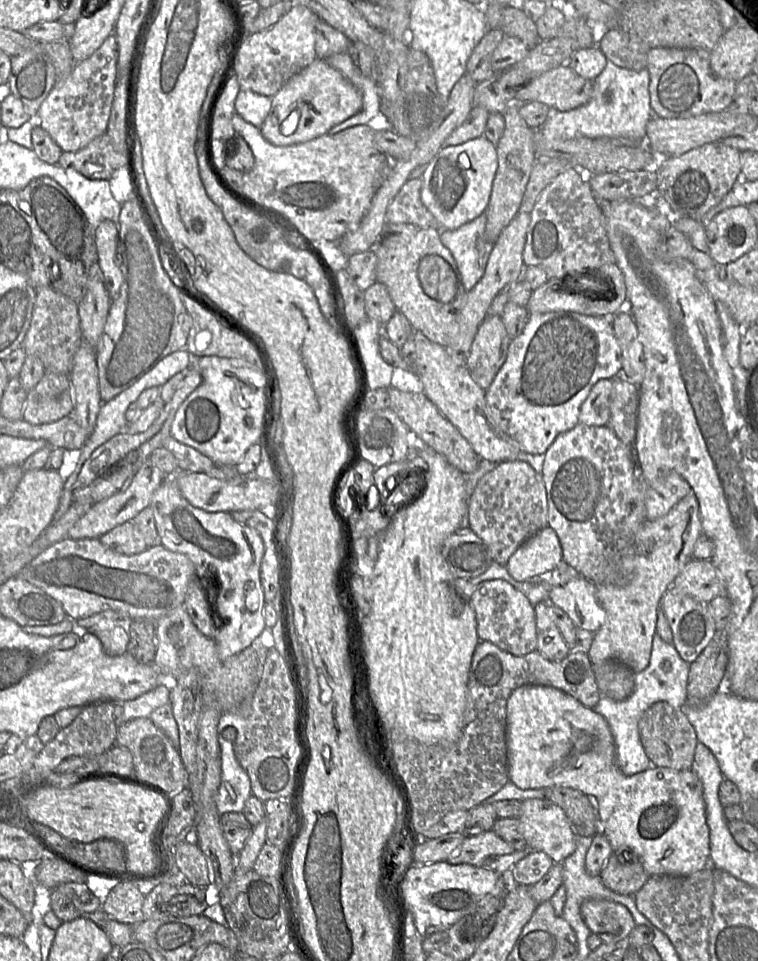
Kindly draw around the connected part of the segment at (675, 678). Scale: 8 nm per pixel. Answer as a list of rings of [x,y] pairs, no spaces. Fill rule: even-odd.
[[[655,633],[652,640],[652,650],[649,664],[643,671],[635,674],[635,688],[631,696],[622,701],[615,701],[610,698],[601,696],[598,703],[593,708],[597,713],[604,717],[609,725],[616,747],[616,763],[619,769],[625,775],[633,775],[653,766],[652,761],[646,755],[643,745],[641,743],[638,730],[638,721],[642,714],[652,704],[659,701],[665,701],[673,707],[682,708],[682,706],[687,702],[687,682],[689,668],[690,664],[680,657],[673,644],[666,643],[657,633]],[[665,661],[670,662],[670,668],[668,670],[665,670],[663,668],[663,663]]]

